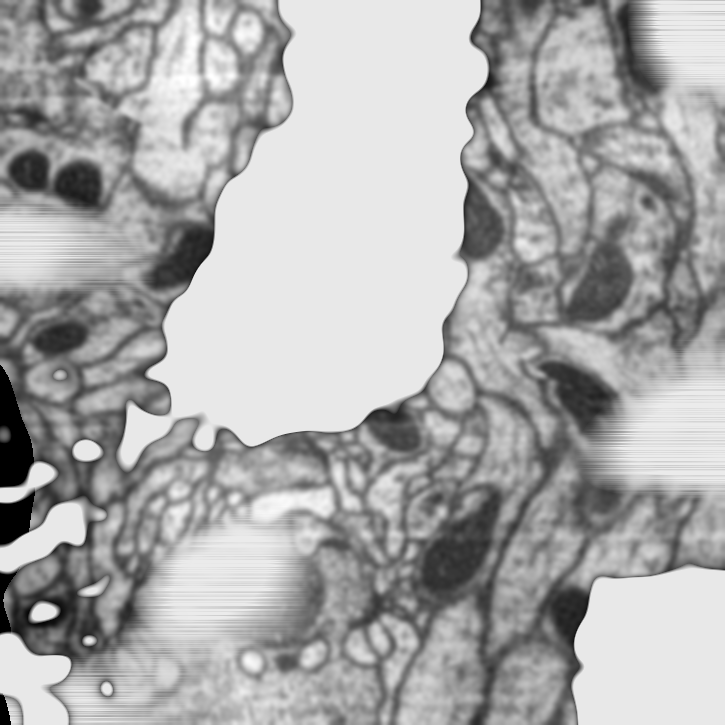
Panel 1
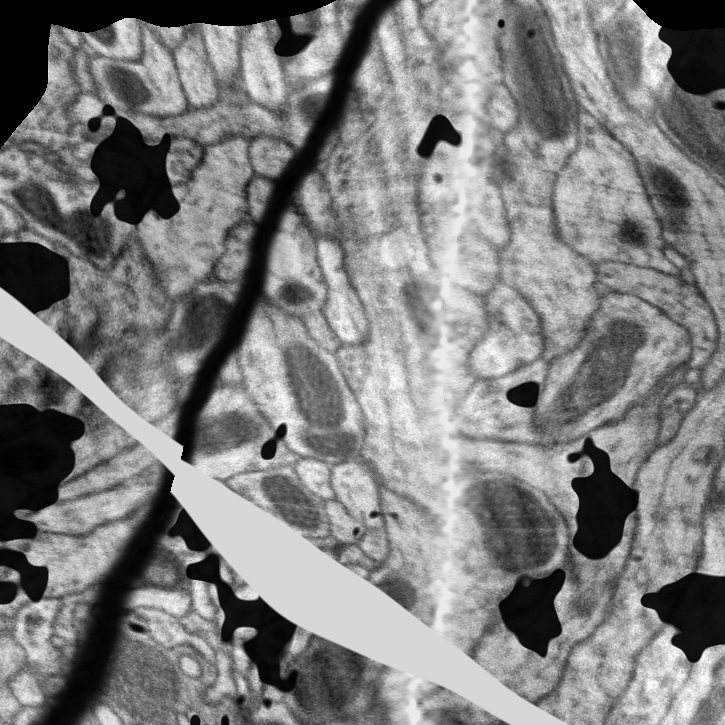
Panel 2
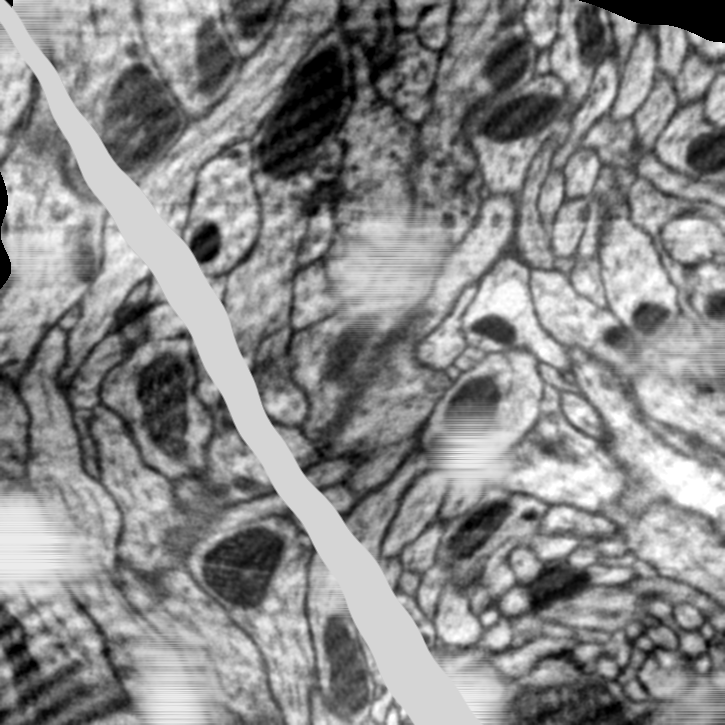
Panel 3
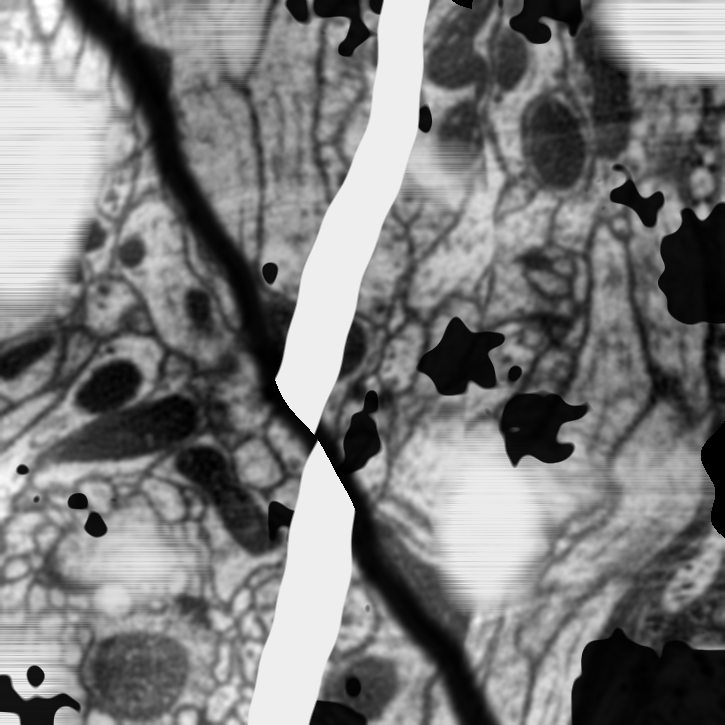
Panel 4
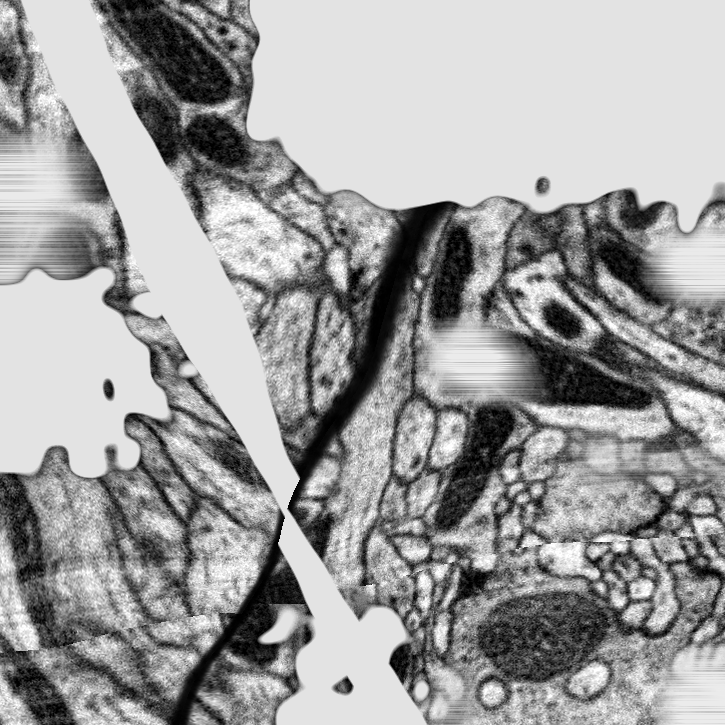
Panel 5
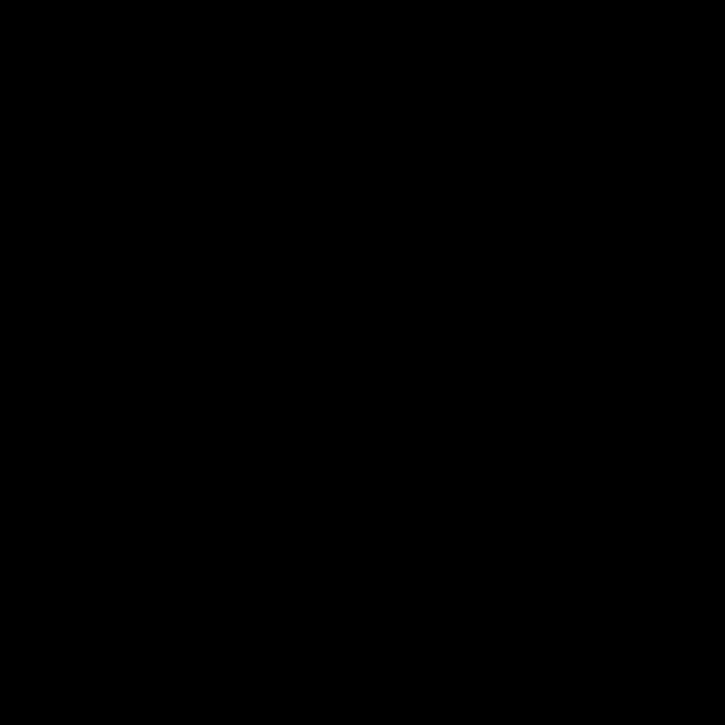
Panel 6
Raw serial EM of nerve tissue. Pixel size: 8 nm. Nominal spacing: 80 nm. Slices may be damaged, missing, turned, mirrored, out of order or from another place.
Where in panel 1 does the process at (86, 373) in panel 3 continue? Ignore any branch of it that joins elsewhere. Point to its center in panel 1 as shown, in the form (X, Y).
(655, 159)

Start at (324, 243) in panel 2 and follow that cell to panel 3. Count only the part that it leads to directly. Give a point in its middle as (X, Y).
(445, 344)

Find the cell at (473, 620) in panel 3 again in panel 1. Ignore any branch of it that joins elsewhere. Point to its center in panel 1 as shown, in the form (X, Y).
(385, 493)

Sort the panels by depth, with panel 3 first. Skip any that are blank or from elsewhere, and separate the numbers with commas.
3, 2, 1, 5, 4

